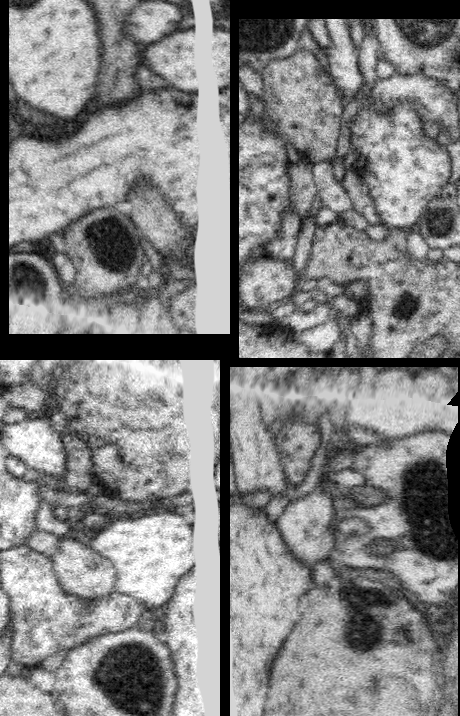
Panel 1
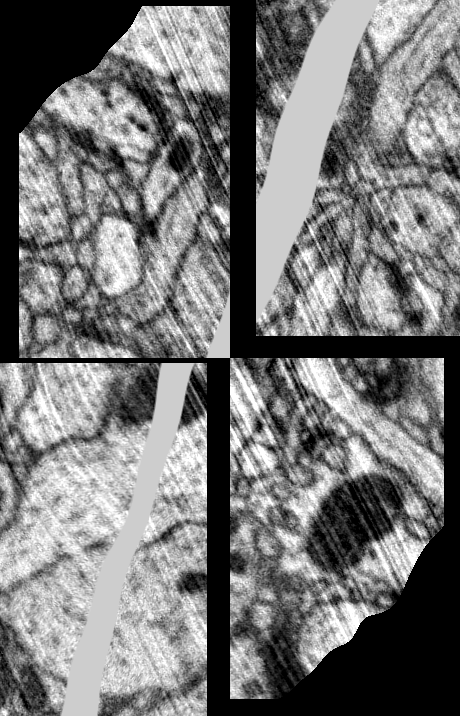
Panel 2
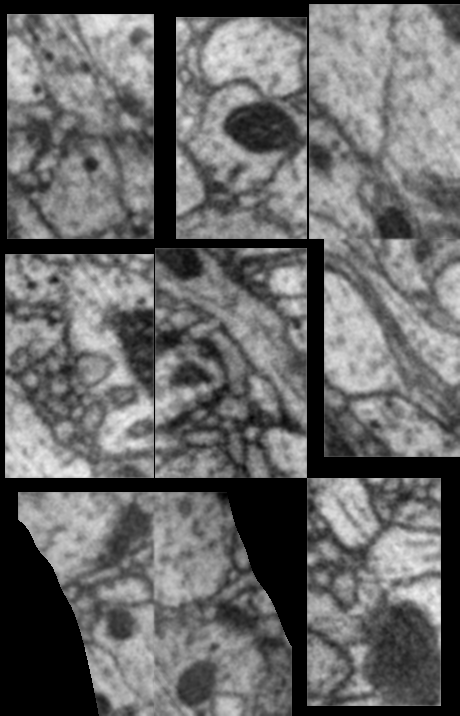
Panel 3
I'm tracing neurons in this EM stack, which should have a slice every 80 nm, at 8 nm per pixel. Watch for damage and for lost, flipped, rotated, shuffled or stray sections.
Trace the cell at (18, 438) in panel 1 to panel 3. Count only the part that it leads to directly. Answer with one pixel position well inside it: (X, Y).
(299, 458)

